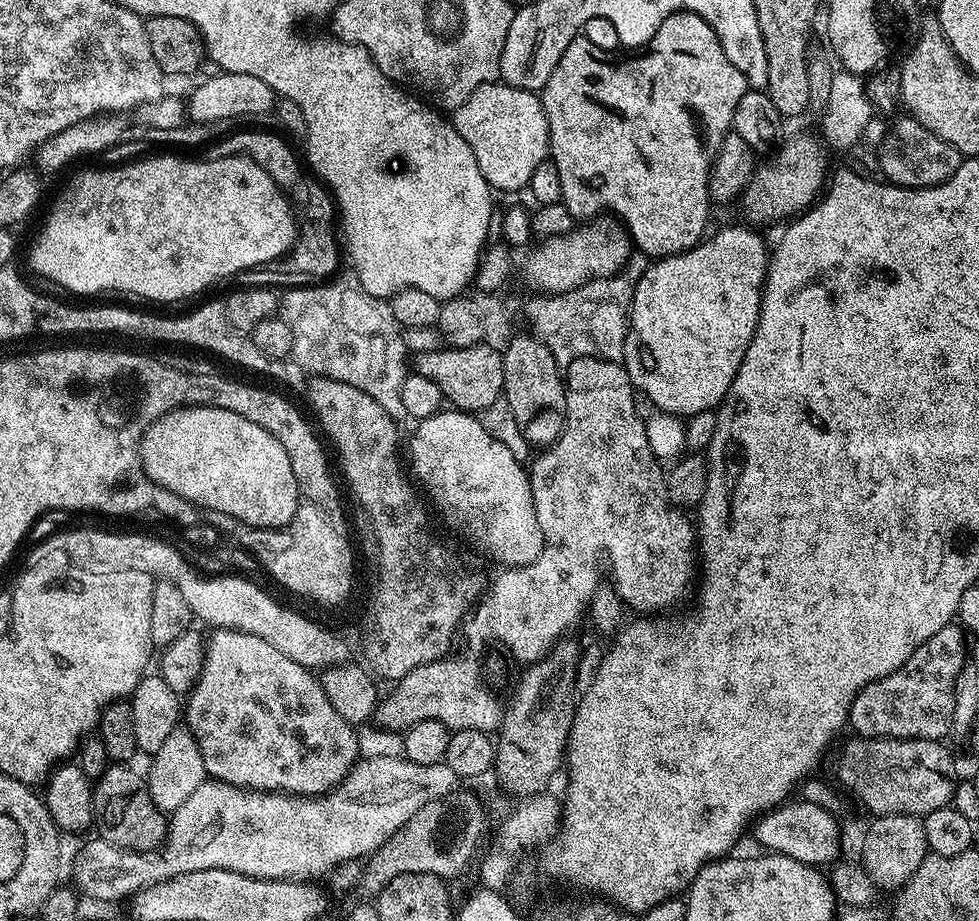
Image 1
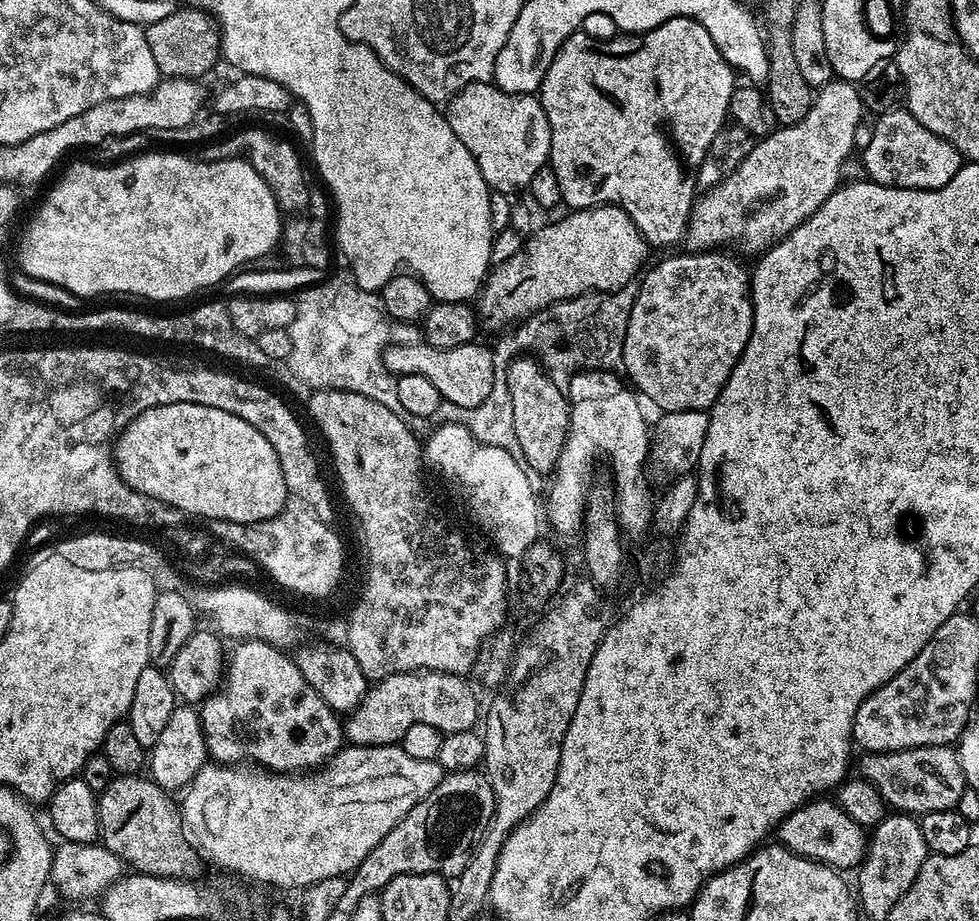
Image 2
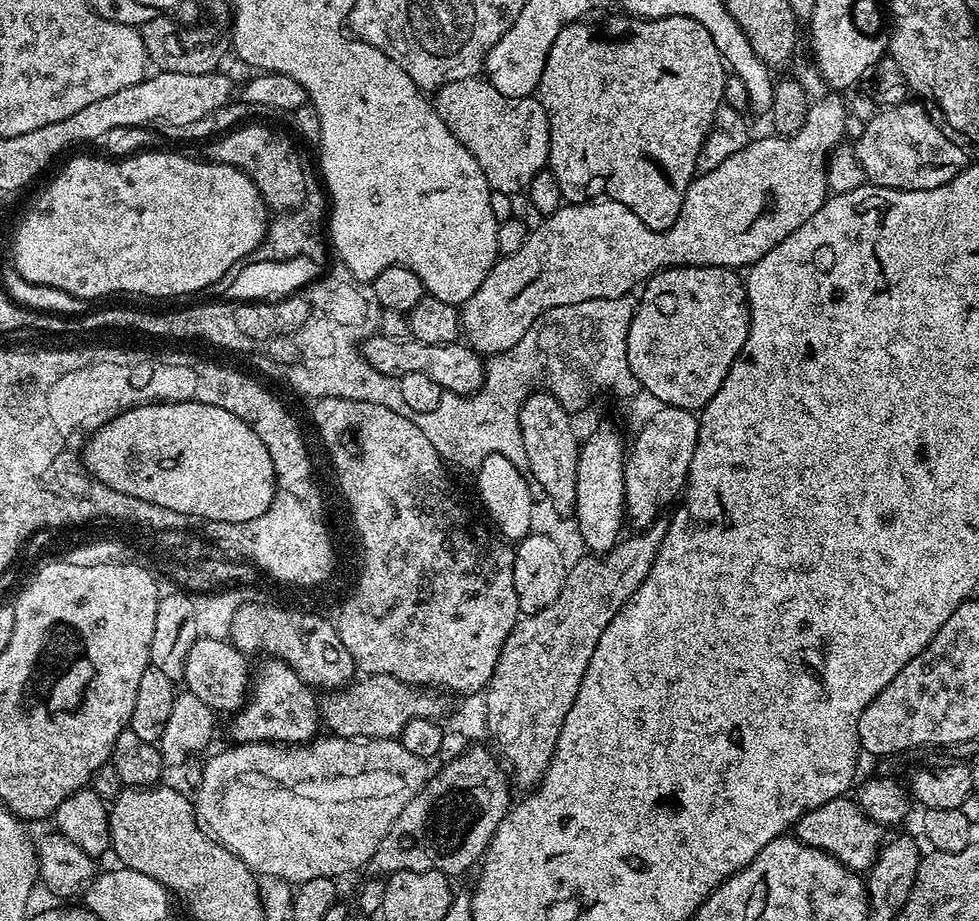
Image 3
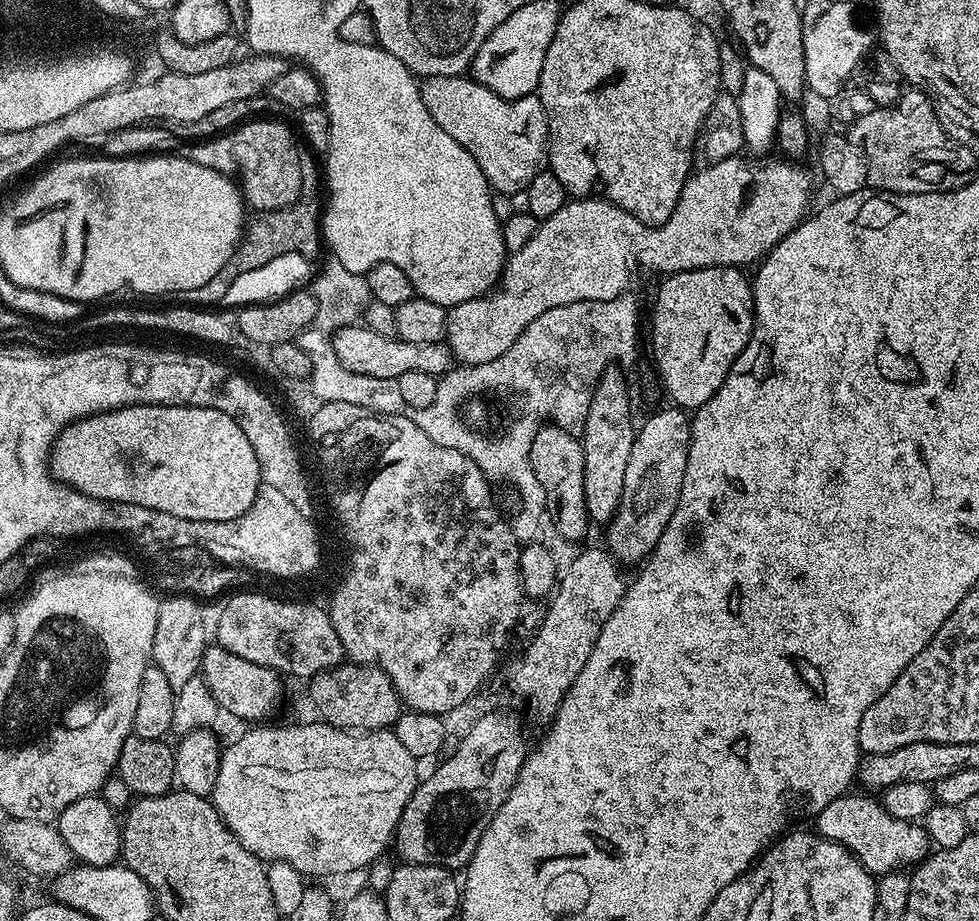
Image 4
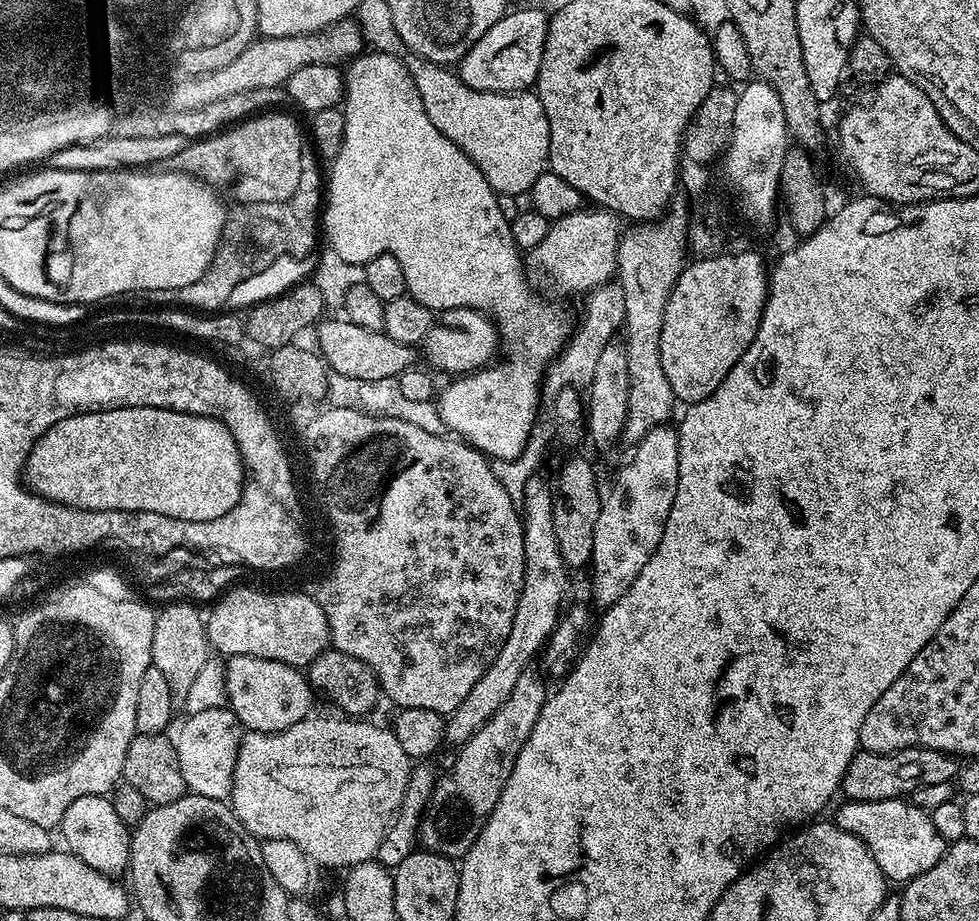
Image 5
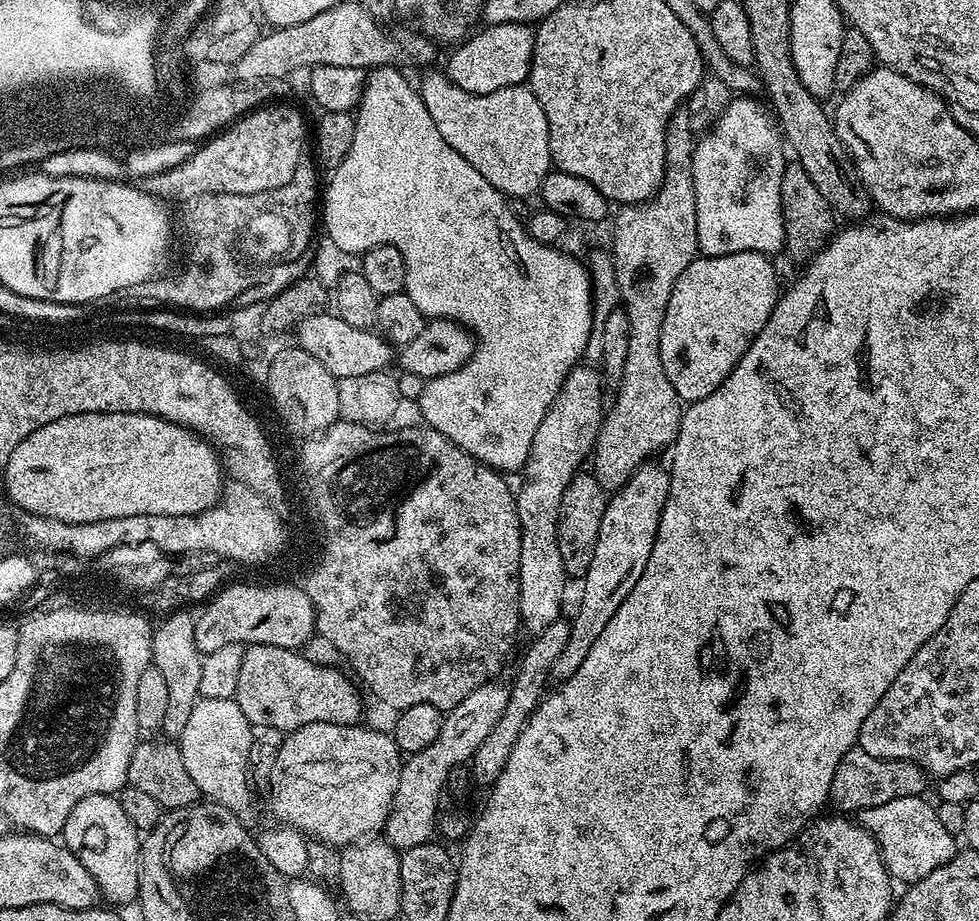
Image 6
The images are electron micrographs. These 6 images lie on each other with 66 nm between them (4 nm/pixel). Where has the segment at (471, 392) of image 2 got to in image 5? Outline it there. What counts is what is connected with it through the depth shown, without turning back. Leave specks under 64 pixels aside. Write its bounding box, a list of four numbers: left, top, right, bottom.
[316,318,418,380]

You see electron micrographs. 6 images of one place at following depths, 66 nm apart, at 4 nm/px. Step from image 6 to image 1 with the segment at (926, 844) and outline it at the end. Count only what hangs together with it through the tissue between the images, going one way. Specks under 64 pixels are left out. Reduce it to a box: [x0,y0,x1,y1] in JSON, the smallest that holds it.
[755,800,840,866]

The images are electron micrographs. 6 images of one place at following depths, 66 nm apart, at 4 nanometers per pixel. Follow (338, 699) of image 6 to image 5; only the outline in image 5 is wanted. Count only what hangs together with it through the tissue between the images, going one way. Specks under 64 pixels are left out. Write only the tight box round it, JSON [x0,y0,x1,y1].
[224,656,313,732]

